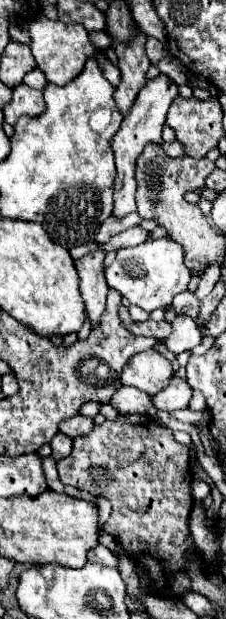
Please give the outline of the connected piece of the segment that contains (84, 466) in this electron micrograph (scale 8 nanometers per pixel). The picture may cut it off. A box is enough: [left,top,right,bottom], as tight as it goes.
[58,414,194,598]

